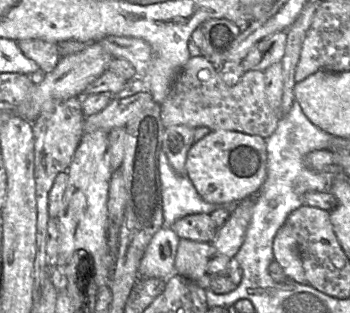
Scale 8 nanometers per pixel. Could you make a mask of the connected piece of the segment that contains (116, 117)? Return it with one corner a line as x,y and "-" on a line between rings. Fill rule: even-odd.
140,92
130,97
114,97
106,108
99,113
85,119
83,132
90,133
96,130
110,132
115,128
125,128
127,123
139,114
142,110
150,106
154,101
150,92

